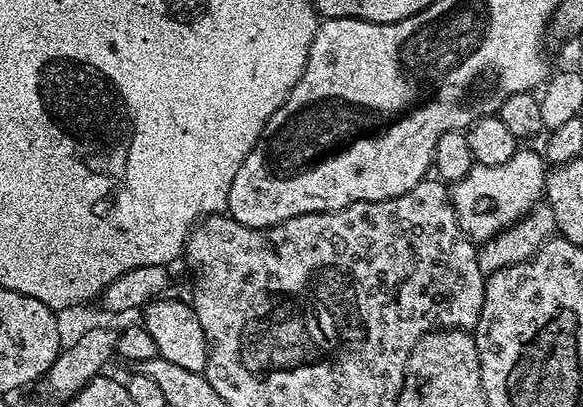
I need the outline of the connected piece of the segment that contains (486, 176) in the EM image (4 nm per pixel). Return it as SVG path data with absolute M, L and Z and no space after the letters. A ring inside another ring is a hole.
M531 146L516 147L513 158L501 166L485 166L474 163L465 178L454 181L449 191L453 210L461 230L472 241L491 240L499 232L504 232L511 224L516 224L540 203L545 192L548 169L545 160Z

